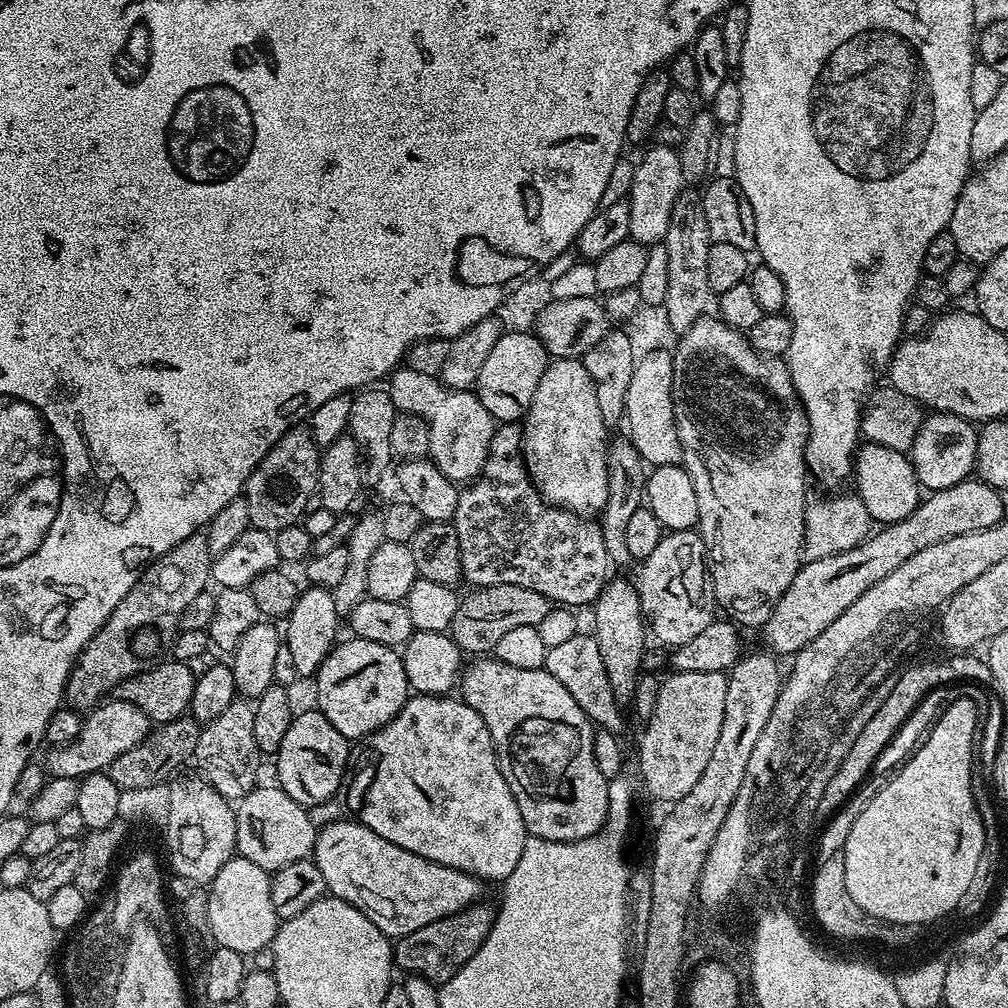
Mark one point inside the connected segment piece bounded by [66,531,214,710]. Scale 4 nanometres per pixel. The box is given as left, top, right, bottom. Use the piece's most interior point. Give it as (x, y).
(146, 621)

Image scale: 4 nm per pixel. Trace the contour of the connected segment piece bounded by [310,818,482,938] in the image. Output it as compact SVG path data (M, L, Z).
M355 818L348 820L332 820L316 833L316 845L312 847L311 861L322 870L325 889L340 900L350 902L378 930L382 930L389 938L399 938L406 934L414 934L414 930L422 930L422 926L430 926L430 922L438 922L438 918L470 908L481 899L481 881L475 876L454 870L450 866L442 866L438 862L430 862L418 854L410 854L410 850L402 850L402 846L394 846L394 842L386 842L386 838L378 838L374 830Z

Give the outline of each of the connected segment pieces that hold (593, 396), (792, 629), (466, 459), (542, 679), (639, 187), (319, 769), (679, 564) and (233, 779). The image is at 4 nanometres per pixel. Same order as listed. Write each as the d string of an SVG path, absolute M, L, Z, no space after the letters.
M553 359L522 421L524 465L532 485L549 504L585 518L603 512L608 497L607 430L598 406L596 381L590 378L583 362Z
M969 478L946 490L931 493L916 507L914 514L902 522L876 530L880 532L873 531L857 548L834 554L830 558L801 563L794 582L790 582L779 602L773 604L772 612L764 624L762 635L769 644L767 647L776 654L801 652L811 640L822 634L822 630L826 630L826 626L830 626L830 622L834 622L834 618L858 602L858 598L862 598L862 594L866 594L874 582L882 582L890 570L898 570L898 566L906 562L906 558L918 554L918 550L958 534L989 528L1005 519L1006 512L1000 505L1000 496L1001 493L992 485Z
M401 366L387 377L386 391L397 413L421 416L427 422L430 430L428 456L446 479L457 486L464 486L483 473L498 424L492 419L490 410L482 406L475 391L447 388L437 377L422 374L409 366Z
M476 658L471 662L473 664L469 668L467 665L463 669L458 681L458 692L465 704L469 704L471 708L478 710L482 722L486 722L486 730L490 730L494 750L496 751L496 760L502 770L502 778L506 778L510 790L514 794L514 802L518 802L518 810L522 814L524 827L528 835L546 838L550 842L574 842L593 836L604 826L608 816L607 790L609 781L602 774L602 770L598 770L598 762L594 762L594 725L582 710L582 706L578 706L578 702L574 702L570 690L566 690L566 686L562 686L562 682L558 682L558 678L554 678L554 674L550 674L545 667L521 670L519 666L506 666L506 662L495 658Z
M662 144L651 147L645 147L644 157L635 161L633 185L626 197L630 206L629 237L645 246L663 241L666 230L670 230L670 214L674 214L676 201L686 186L677 149Z
M319 710L311 711L297 711L293 715L290 730L286 730L282 746L278 746L274 757L276 776L280 779L277 780L278 786L286 794L290 794L294 802L303 804L309 810L315 809L315 804L326 803L339 788L341 791L346 773L349 771L348 748L350 748L350 741L342 734L338 734L338 730L330 726L330 722Z
M699 531L668 532L640 565L638 591L647 627L667 646L690 642L710 626L717 615L714 603L704 539Z
M247 699L232 700L210 723L201 727L194 764L200 767L199 775L227 800L238 802L257 787L256 763L259 760L262 753L254 742L254 707Z

